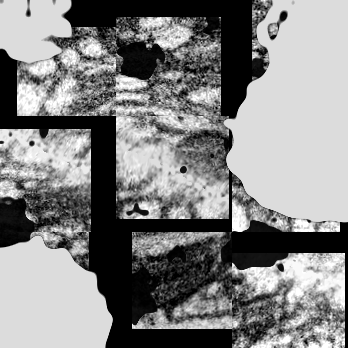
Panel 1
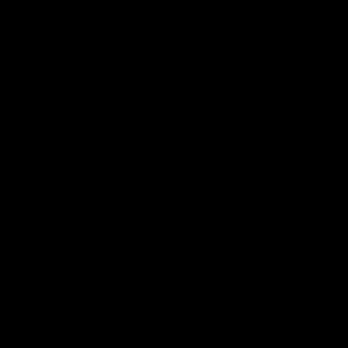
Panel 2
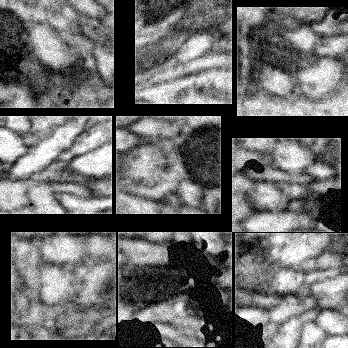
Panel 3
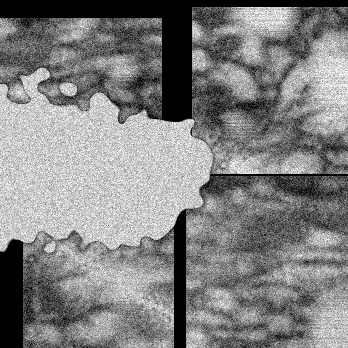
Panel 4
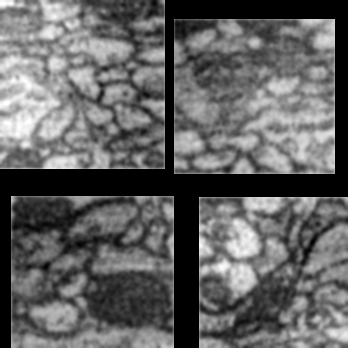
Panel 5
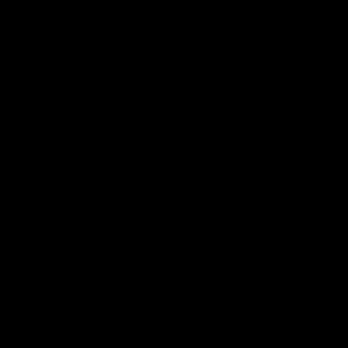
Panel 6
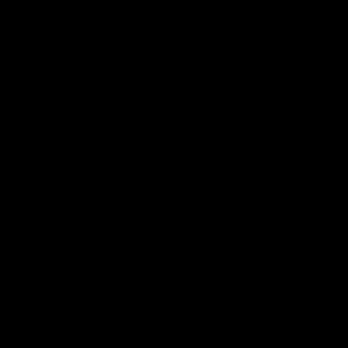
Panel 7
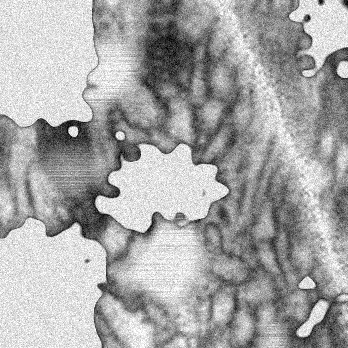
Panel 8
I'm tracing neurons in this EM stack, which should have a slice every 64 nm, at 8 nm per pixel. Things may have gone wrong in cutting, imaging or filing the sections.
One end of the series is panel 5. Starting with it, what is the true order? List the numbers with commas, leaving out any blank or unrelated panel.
5, 8, 4, 1, 3

